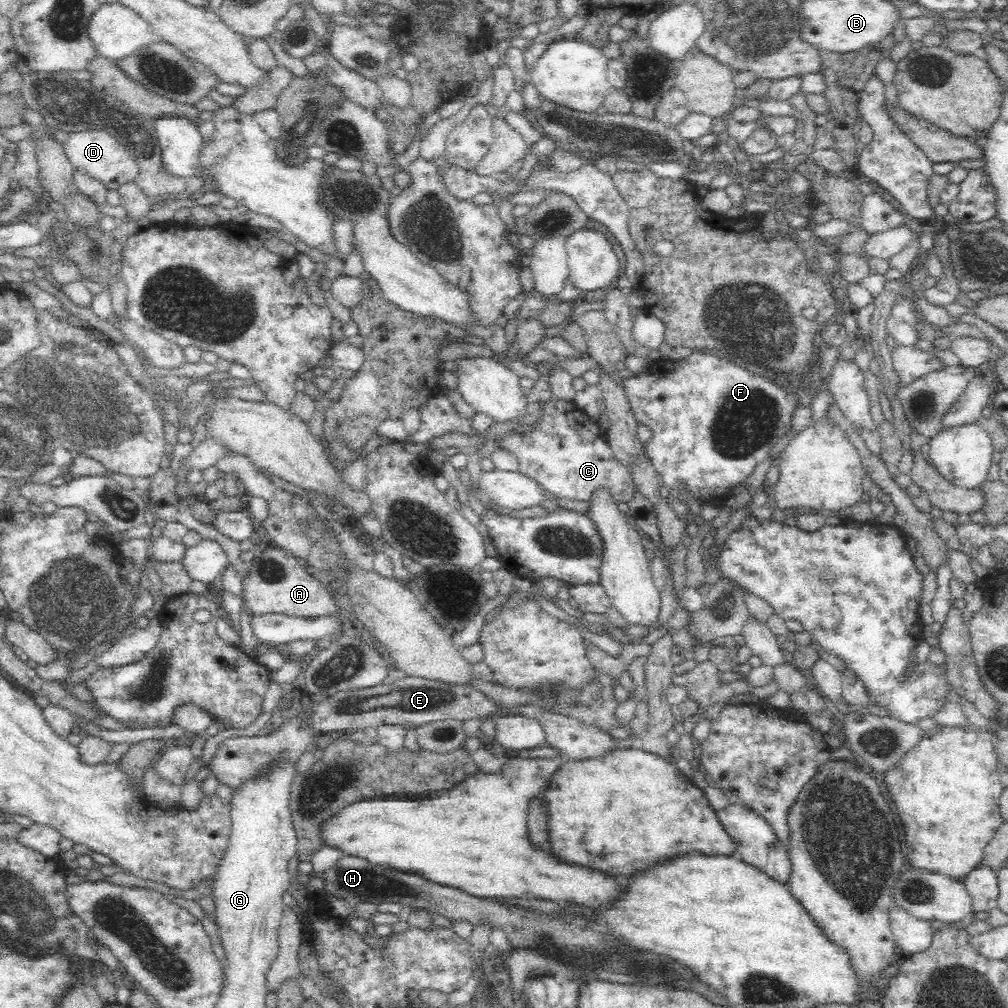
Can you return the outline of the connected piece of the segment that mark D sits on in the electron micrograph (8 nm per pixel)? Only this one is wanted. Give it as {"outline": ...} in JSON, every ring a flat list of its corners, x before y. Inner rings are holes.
{"outline":[[79,130,69,133,63,141,66,156,73,166,98,182,101,182,108,190,116,190,118,186,135,180,137,166,134,159,129,155,126,145,119,143,116,135,107,132,92,130]]}

